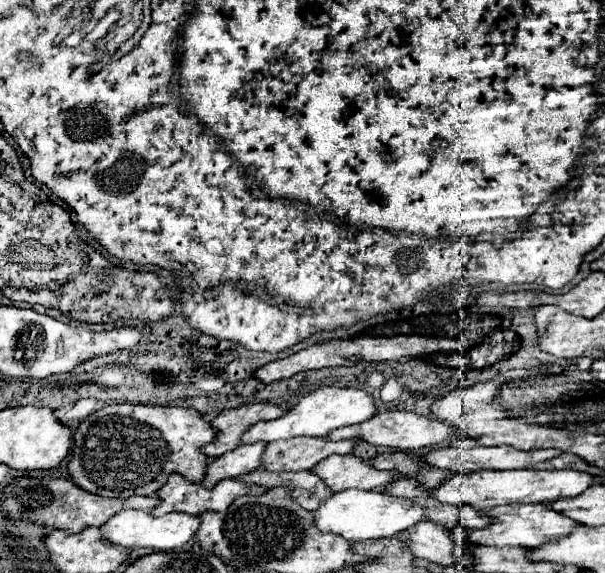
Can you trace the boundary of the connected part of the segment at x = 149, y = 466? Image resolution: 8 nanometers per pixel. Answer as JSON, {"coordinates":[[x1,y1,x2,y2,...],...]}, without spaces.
{"coordinates":[[108,405,86,417,74,433,74,449,68,461,68,471,74,483,90,493,102,497,130,497,130,495,154,495,170,473,180,473,188,481,200,483,206,473,208,459,200,451,214,439,214,429,194,409,184,407,152,407,152,405]]}

